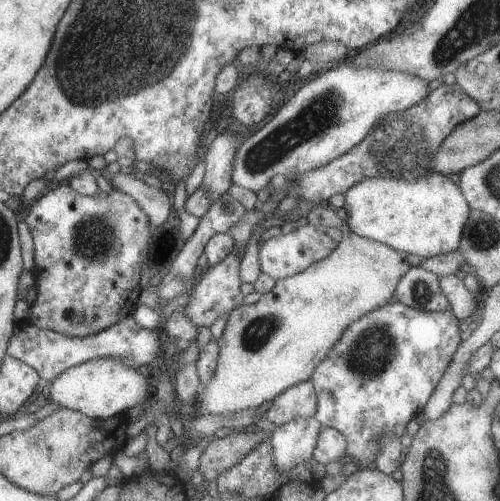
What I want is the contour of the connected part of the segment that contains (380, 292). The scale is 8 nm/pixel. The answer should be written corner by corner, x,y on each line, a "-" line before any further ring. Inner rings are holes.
314,204
307,213
307,219
341,231
339,243
327,257
307,265
303,271
275,278
273,288
268,293
261,294
255,303
241,304
228,313
223,333
216,341
219,353
213,377
198,396
198,413
235,413
243,409
258,412
284,389
308,380
313,369
327,357
327,351
339,341
343,329
347,329
347,325
357,321
364,313
381,309
387,304
394,295
399,279
410,268
402,252
353,233
331,205

